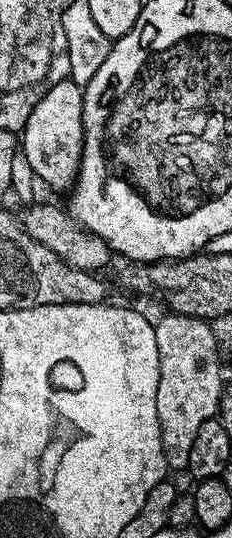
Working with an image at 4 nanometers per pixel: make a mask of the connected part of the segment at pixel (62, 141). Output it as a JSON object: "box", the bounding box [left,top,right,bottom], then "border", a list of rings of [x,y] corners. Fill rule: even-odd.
{"box":[20,80,83,191],"border":[[[69,80],[48,88],[36,108],[32,108],[32,116],[28,116],[28,124],[20,132],[20,152],[28,156],[35,179],[54,190],[69,191],[82,162],[83,93],[83,87]]]}

